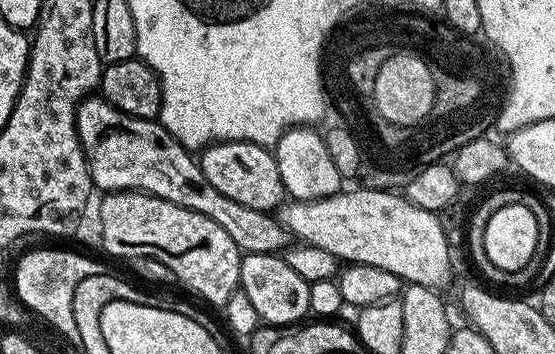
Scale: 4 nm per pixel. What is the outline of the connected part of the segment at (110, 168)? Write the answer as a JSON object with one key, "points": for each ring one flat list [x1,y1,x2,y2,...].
{"points":[[90,95,77,109,77,134,89,164,94,186,105,193,149,193,167,199,179,207,199,211,207,219,215,219,235,242,242,254,276,253,288,249,291,234,272,212,243,207,235,199,223,195,203,175,201,162,190,150,175,140,162,127,160,120,148,121,127,115,100,95]]}

